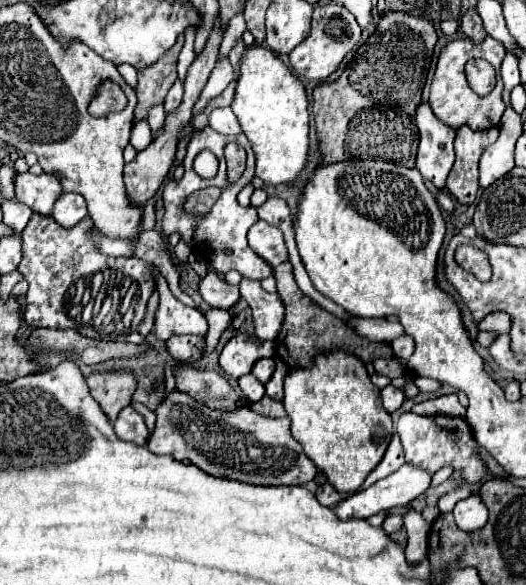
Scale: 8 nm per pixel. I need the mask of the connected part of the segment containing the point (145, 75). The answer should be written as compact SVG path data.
M179 37L177 43L169 49L169 53L165 53L157 63L153 63L153 67L149 65L145 71L139 71L139 85L135 89L139 99L135 109L135 121L145 119L149 107L163 103L165 93L177 79L177 55L183 47L183 41L185 39Z

